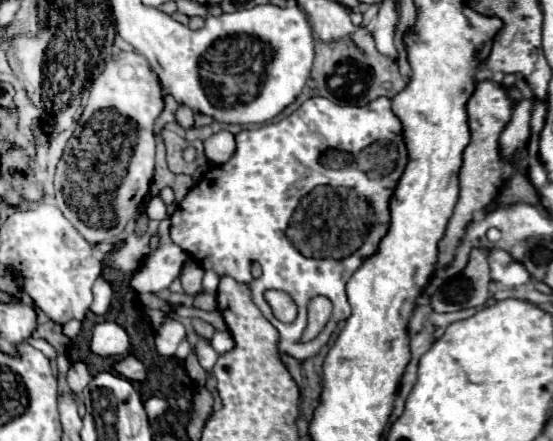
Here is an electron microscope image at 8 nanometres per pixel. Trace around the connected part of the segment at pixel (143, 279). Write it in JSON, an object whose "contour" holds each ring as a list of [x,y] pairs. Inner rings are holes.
{"contour":[[[171,202],[167,206],[167,218],[159,222],[159,234],[161,234],[161,246],[151,252],[145,260],[145,266],[143,270],[139,270],[133,280],[131,280],[131,286],[135,290],[145,290],[145,294],[157,294],[165,288],[169,288],[169,284],[179,276],[181,272],[181,266],[187,258],[187,254],[175,246],[167,232],[169,232],[169,216],[175,212],[175,202]]]}

